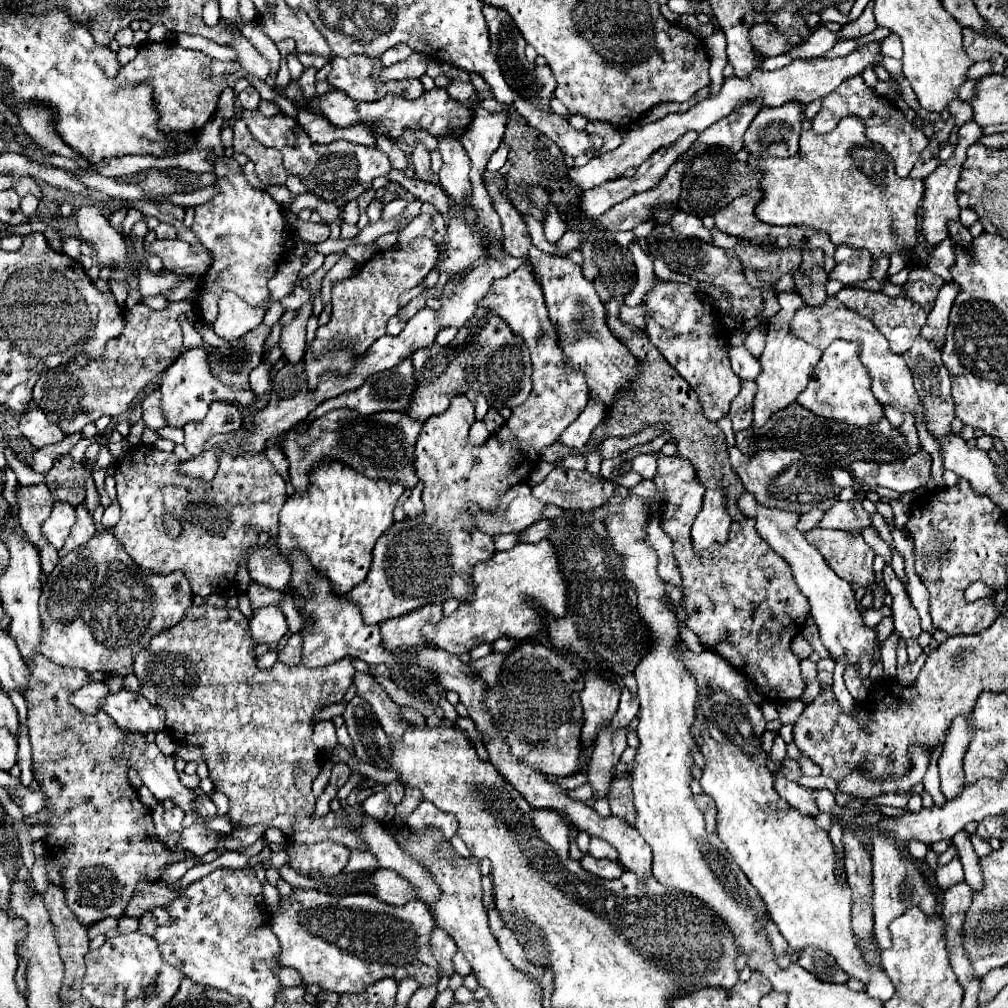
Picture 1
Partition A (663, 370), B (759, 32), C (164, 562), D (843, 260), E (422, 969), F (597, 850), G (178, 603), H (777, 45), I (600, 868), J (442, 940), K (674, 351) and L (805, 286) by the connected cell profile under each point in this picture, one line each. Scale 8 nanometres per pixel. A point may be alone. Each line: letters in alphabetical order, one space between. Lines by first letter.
A
B H
C
D
E
F
G
I
J
K
L

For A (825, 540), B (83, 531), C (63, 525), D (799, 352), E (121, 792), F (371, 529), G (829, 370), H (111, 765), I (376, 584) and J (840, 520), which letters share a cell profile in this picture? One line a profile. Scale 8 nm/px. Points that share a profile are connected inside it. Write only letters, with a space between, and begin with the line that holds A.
A
B
C
D
E H
F
G
I
J

